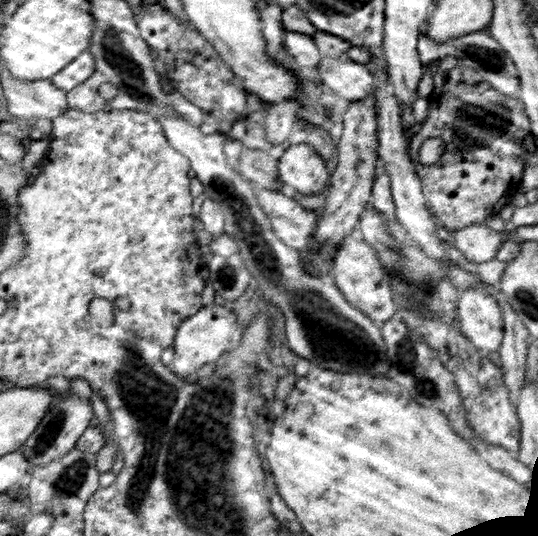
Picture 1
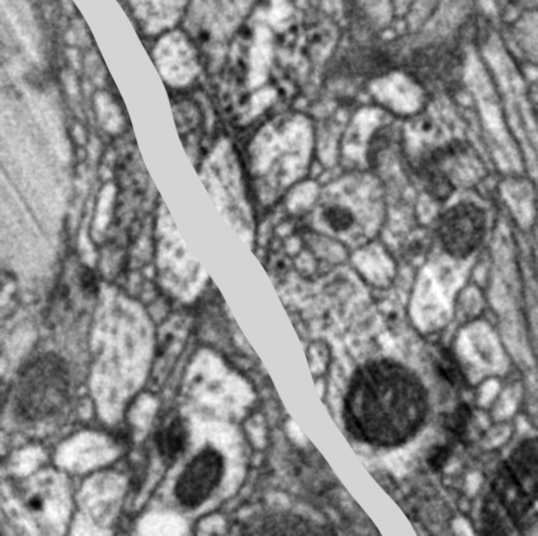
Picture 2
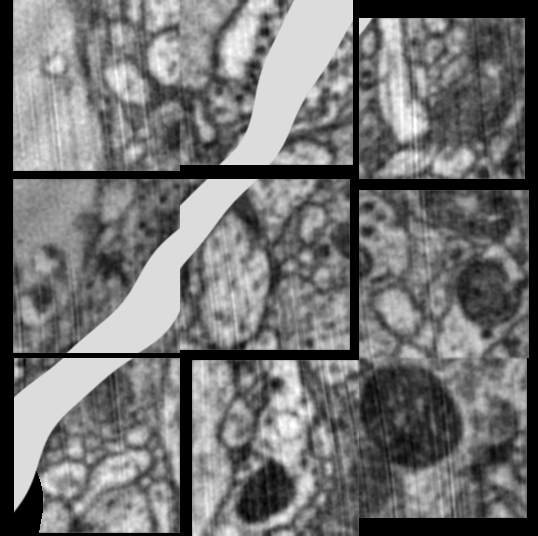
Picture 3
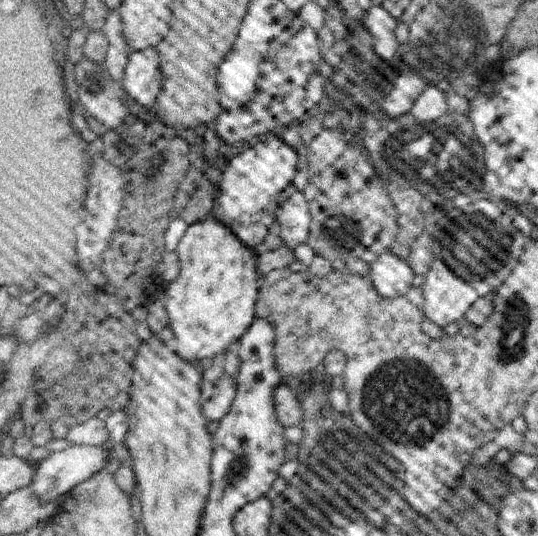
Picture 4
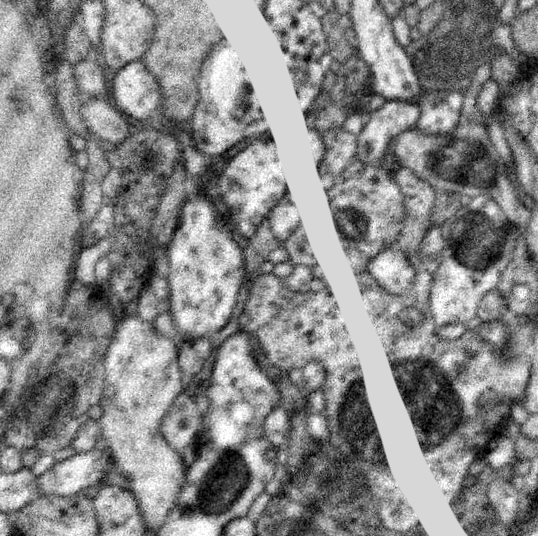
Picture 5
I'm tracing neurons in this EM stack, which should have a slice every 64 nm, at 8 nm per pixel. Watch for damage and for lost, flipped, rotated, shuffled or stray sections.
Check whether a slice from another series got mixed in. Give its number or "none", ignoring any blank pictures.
1

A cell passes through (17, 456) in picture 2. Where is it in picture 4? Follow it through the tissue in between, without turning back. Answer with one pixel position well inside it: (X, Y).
(5, 475)

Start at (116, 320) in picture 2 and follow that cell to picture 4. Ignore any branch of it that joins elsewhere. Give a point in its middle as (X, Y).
(171, 447)

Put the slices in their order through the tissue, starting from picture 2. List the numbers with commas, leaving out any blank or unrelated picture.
2, 5, 3, 4

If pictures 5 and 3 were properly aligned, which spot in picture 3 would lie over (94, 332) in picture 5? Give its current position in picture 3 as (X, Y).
(111, 304)

